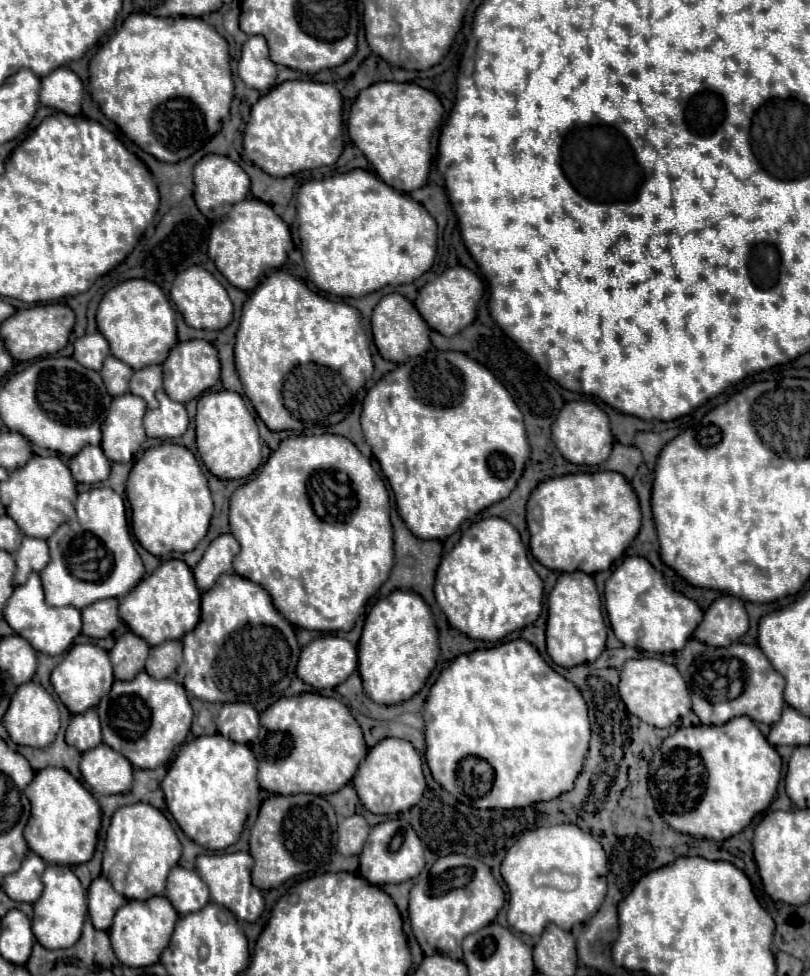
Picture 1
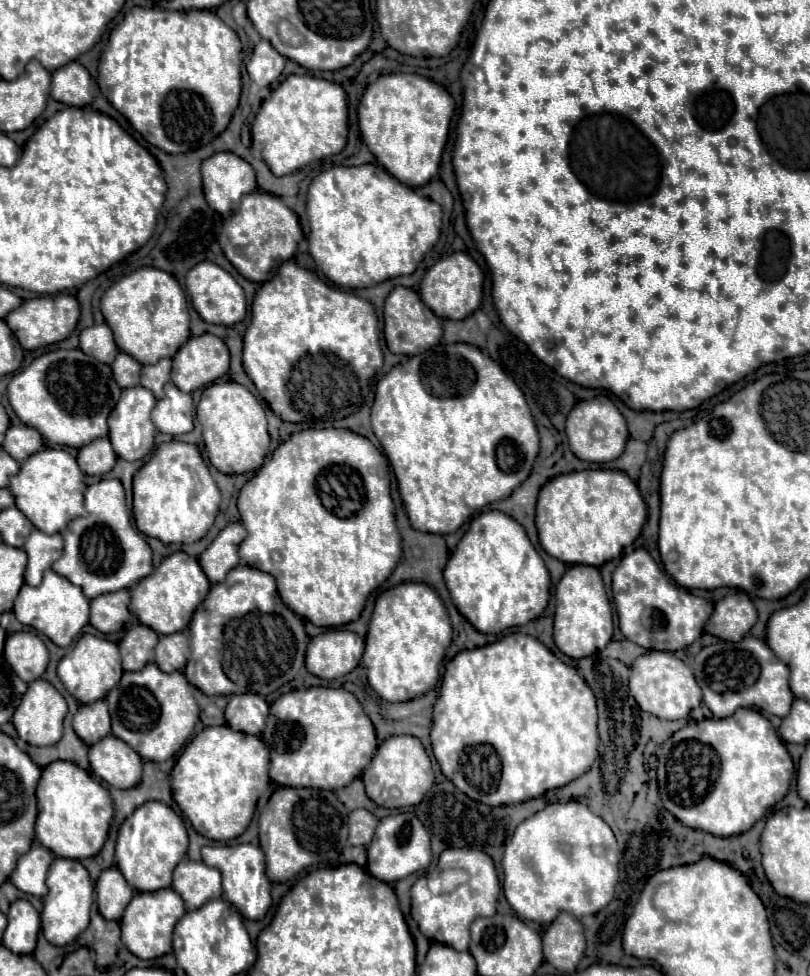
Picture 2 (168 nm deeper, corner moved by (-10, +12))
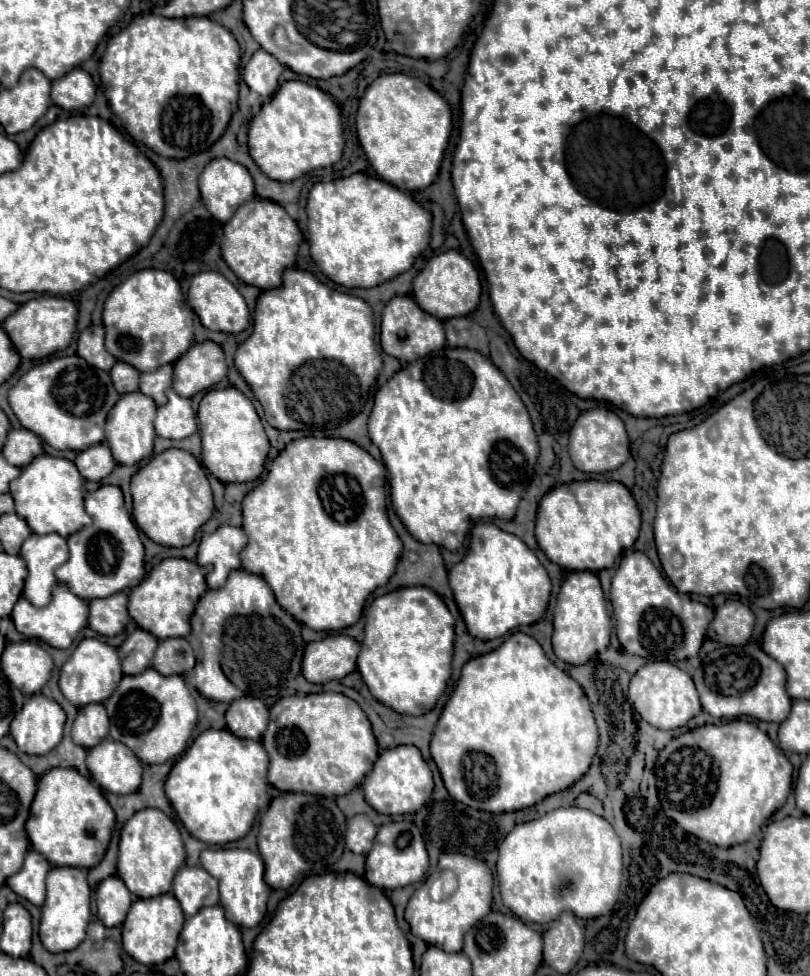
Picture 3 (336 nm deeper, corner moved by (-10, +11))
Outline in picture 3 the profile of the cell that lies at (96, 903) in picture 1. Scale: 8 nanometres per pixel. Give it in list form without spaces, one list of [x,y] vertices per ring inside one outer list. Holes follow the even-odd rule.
[[[118,875],[100,881],[96,889],[96,905],[98,917],[106,927],[120,927],[130,909],[130,903],[132,893],[128,893],[128,887],[124,885],[124,881],[120,881]]]

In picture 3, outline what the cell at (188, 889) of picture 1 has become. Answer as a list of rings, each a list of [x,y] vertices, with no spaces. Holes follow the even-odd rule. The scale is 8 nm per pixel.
[[[184,865],[174,877],[172,893],[180,901],[184,915],[192,917],[202,907],[218,903],[218,881],[200,865]]]

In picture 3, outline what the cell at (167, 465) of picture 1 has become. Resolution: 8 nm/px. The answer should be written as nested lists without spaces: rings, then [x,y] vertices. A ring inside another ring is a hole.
[[[166,449],[150,459],[132,477],[136,525],[148,539],[164,547],[186,547],[194,541],[196,531],[210,519],[214,511],[212,489],[208,477],[192,453],[184,449]]]

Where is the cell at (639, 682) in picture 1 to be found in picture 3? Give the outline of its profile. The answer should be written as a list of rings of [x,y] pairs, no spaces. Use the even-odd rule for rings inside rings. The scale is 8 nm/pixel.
[[[650,661],[644,667],[640,667],[630,681],[628,699],[632,701],[634,709],[642,715],[644,721],[664,731],[684,727],[692,717],[696,717],[702,711],[692,677],[668,661]]]

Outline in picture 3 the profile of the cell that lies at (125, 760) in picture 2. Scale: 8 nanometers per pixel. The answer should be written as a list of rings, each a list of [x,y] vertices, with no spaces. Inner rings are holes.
[[[104,739],[100,745],[92,747],[88,751],[86,765],[96,785],[110,793],[128,795],[140,787],[142,763],[126,745],[120,745],[118,741]]]

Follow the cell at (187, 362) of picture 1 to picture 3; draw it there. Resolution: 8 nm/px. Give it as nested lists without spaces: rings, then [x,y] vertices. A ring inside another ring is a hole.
[[[214,341],[194,343],[180,361],[174,363],[172,389],[182,397],[192,397],[210,389],[226,377],[224,351]]]

